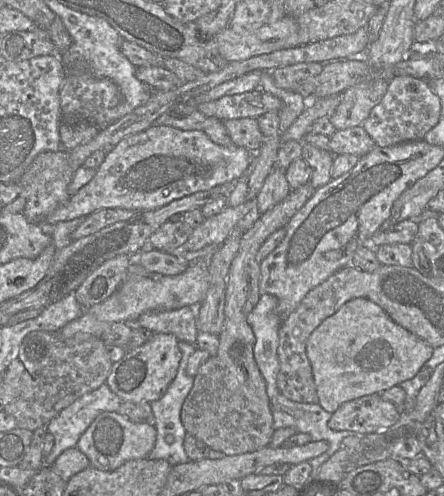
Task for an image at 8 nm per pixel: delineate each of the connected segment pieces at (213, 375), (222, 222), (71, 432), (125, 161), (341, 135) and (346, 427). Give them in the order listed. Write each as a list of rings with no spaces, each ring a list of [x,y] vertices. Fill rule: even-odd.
[[[311,182],[291,190],[280,203],[261,214],[240,238],[240,244],[226,278],[225,321],[218,335],[217,354],[200,366],[194,377],[193,387],[181,409],[181,421],[186,431],[202,440],[211,449],[226,455],[254,452],[270,445],[275,431],[273,414],[266,391],[266,382],[259,367],[252,359],[251,332],[244,319],[257,305],[261,294],[261,266],[257,253],[265,240],[275,231],[286,226],[295,213],[312,196]]]
[[[255,199],[234,207],[228,205],[220,213],[205,218],[200,226],[193,228],[181,252],[196,251],[212,244],[220,245],[251,209],[259,212]]]
[[[104,383],[62,410],[47,425],[48,431],[54,436],[52,452],[46,458],[49,465],[52,466],[63,451],[78,447],[80,437],[100,413],[118,412],[121,401]]]
[[[164,125],[123,138],[107,152],[89,183],[55,209],[40,225],[52,235],[52,226],[87,217],[104,208],[138,212],[158,209],[185,196],[237,181],[251,161],[251,153],[236,145],[221,146],[199,130],[184,131]]]
[[[361,126],[336,130],[329,137],[329,145],[333,155],[352,154],[359,158],[376,147],[373,139]]]
[[[371,394],[343,403],[332,413],[328,426],[334,431],[358,434],[382,432],[399,420],[402,411],[381,395]]]

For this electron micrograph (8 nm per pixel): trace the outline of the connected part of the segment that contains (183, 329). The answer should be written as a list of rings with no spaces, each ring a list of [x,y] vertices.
[[[194,307],[150,310],[141,314],[137,323],[153,333],[172,334],[179,341],[185,341],[196,346],[198,326],[197,312]]]

